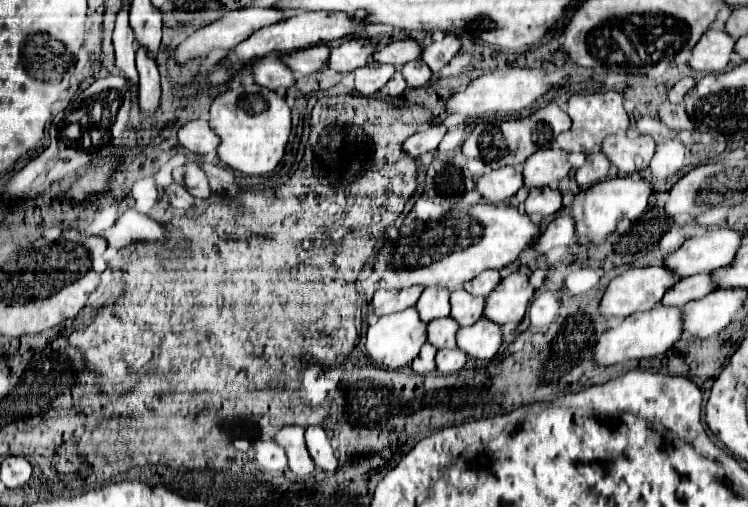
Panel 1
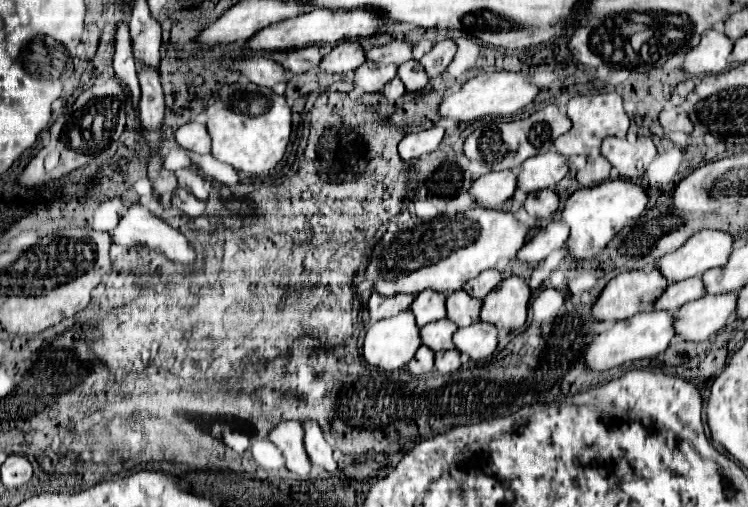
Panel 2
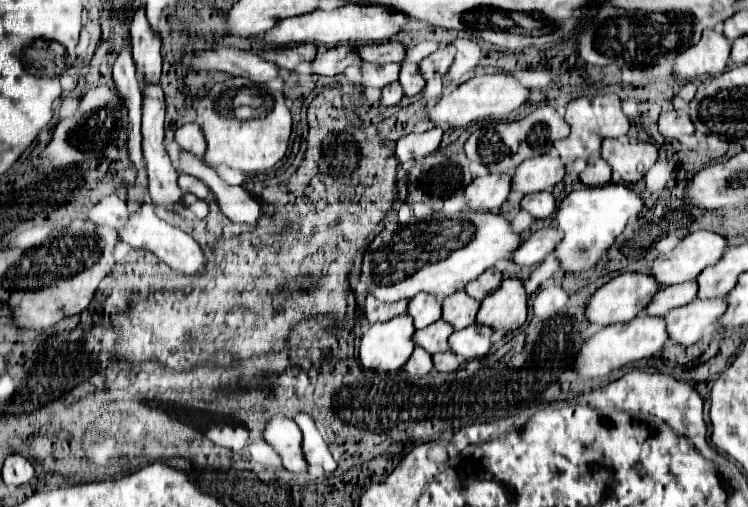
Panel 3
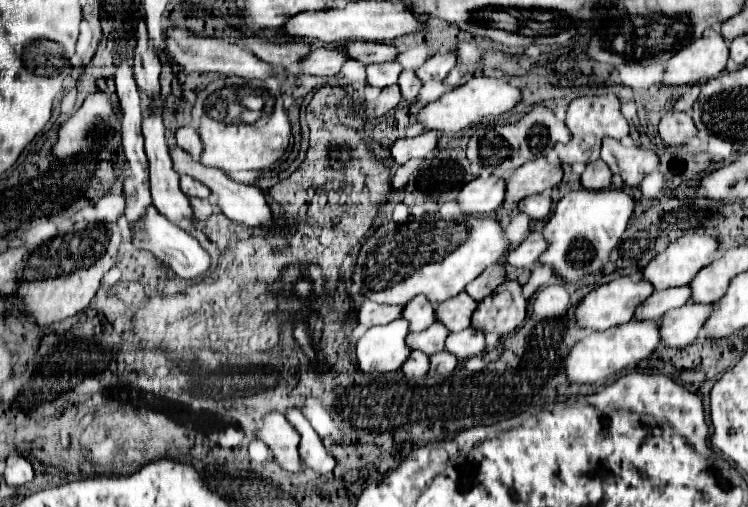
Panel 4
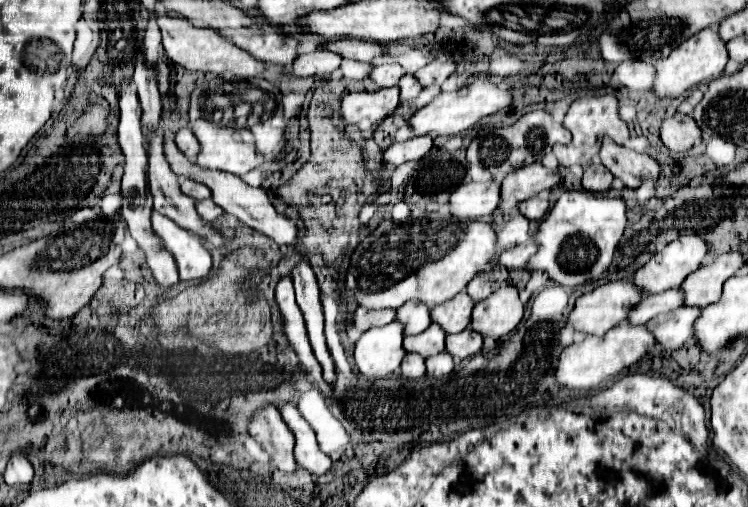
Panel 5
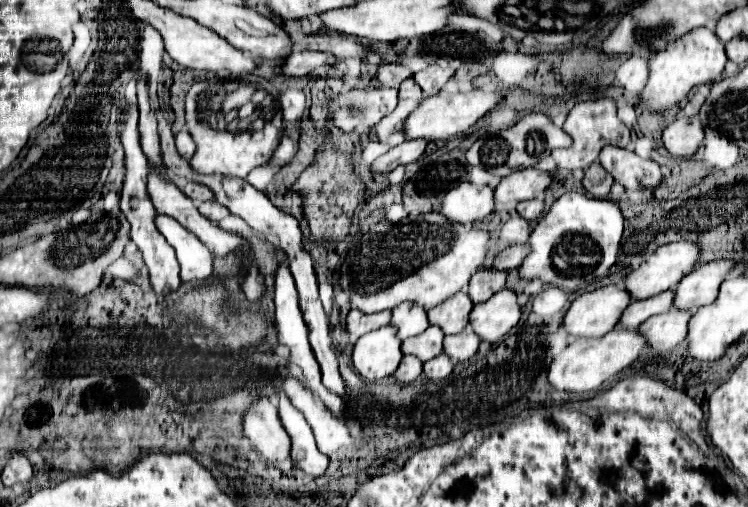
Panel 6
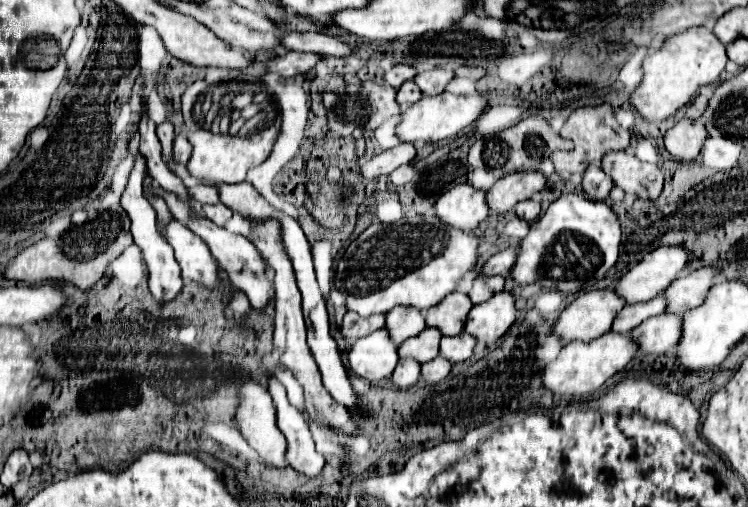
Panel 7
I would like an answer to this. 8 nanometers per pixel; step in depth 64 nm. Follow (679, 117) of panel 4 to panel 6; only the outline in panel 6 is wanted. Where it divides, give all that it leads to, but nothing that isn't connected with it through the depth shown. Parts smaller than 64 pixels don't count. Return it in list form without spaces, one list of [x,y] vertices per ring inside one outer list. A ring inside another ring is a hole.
[[[680,116],[664,130],[664,146],[670,154],[692,158],[704,142],[704,128],[698,118]]]

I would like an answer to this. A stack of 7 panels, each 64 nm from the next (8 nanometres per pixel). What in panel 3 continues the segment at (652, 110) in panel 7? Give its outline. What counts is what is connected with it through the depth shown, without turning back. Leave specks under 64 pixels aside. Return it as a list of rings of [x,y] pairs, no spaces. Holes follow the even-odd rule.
[[[704,30],[698,44],[684,50],[674,58],[674,78],[676,80],[700,80],[708,76],[718,76],[724,72],[730,56],[730,42],[714,32]]]

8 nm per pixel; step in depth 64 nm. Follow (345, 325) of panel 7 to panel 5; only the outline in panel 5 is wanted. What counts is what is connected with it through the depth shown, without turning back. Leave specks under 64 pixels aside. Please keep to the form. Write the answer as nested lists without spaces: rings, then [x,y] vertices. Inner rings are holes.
[[[358,308],[354,312],[354,326],[362,332],[366,332],[372,326],[384,326],[388,322],[394,322],[396,318],[396,310],[386,308],[386,310],[366,310],[366,308]]]

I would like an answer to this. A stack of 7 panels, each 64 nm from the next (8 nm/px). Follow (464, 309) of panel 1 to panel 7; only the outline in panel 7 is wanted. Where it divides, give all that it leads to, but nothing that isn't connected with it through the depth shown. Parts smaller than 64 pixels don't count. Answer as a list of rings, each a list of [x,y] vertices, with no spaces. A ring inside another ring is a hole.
[[[448,294],[440,304],[428,308],[426,326],[438,328],[444,336],[458,336],[464,330],[464,322],[470,310],[472,302],[466,294]]]

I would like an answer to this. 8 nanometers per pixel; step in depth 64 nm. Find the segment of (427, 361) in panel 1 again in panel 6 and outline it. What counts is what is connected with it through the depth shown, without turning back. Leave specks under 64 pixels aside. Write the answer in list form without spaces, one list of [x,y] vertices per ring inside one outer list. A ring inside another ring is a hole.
[[[404,356],[398,370],[394,372],[394,378],[402,384],[414,382],[422,374],[422,362],[416,360],[416,356]]]

